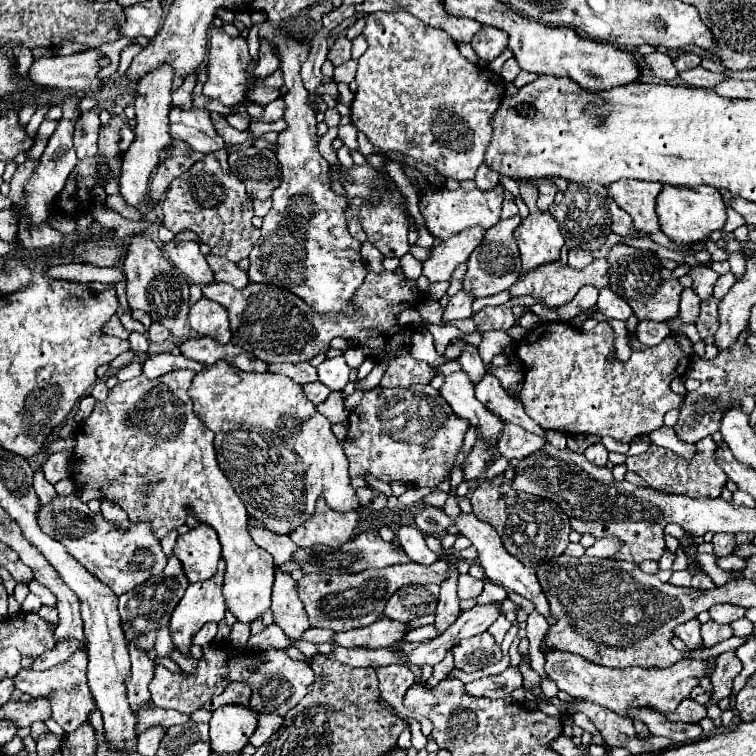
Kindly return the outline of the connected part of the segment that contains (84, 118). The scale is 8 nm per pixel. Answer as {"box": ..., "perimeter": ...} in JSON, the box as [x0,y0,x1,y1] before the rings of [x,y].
{"box":[73,111,99,159],"perimeter":[[[95,111],[83,113],[75,123],[73,145],[79,159],[93,157],[97,153],[97,137],[99,137],[99,115]]]}

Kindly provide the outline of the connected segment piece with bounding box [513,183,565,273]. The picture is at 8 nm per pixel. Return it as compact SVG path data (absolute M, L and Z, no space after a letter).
M527 183L519 185L521 197L529 207L529 217L521 221L515 229L515 239L521 253L521 271L533 271L541 265L555 263L559 259L561 247L565 245L563 235L559 231L557 221L549 213L541 213L535 205L537 201L537 187Z

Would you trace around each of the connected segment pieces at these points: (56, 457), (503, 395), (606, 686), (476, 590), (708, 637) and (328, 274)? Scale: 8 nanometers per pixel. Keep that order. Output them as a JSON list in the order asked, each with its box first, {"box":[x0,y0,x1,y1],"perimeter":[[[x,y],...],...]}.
[{"box":[43,453,71,485],"perimeter":[[[53,453],[43,465],[43,473],[51,485],[55,485],[61,479],[71,477],[69,475],[69,455],[67,453]]]},{"box":[475,373,543,437],"perimeter":[[[487,373],[487,375],[481,379],[481,383],[477,381],[477,385],[475,385],[475,395],[477,395],[477,399],[479,399],[489,411],[495,411],[499,417],[503,417],[503,419],[507,419],[507,421],[511,421],[511,423],[517,423],[519,427],[523,427],[523,429],[527,429],[527,431],[533,431],[533,433],[537,433],[537,435],[543,437],[543,429],[541,429],[531,417],[527,417],[521,401],[515,399],[515,397],[511,397],[511,395],[501,387],[501,383],[499,383],[497,377],[493,377],[493,375]]]},{"box":[545,651,707,717],"perimeter":[[[547,651],[545,653],[545,671],[557,683],[559,689],[577,699],[589,699],[599,703],[621,717],[629,717],[631,707],[645,707],[657,713],[673,713],[677,705],[689,697],[691,689],[699,683],[699,679],[707,673],[707,663],[699,659],[677,661],[669,669],[643,669],[643,667],[627,667],[627,669],[609,669],[597,663],[583,659],[581,655]]]},{"box":[457,573,485,599],"perimeter":[[[469,573],[459,575],[459,585],[457,585],[459,599],[475,599],[475,597],[479,597],[479,593],[483,591],[483,585],[485,585],[485,581],[479,581],[479,579],[471,577]]]},{"box":[701,619,733,647],"perimeter":[[[711,619],[701,625],[701,637],[703,637],[703,643],[705,643],[707,647],[717,645],[717,643],[729,639],[731,635],[733,635],[731,625],[721,625],[721,623],[711,621]]]},{"box":[247,33,367,315],"perimeter":[[[279,33],[275,43],[281,55],[281,71],[287,87],[283,97],[283,121],[287,123],[287,129],[281,131],[275,141],[275,157],[281,163],[283,179],[273,191],[271,211],[263,217],[261,237],[249,253],[251,263],[247,275],[253,283],[269,283],[289,289],[317,313],[351,315],[357,311],[351,297],[363,283],[367,269],[359,253],[361,243],[349,235],[345,225],[343,209],[347,199],[331,189],[329,163],[317,151],[317,113],[309,105],[309,93],[299,75],[309,47]]]}]

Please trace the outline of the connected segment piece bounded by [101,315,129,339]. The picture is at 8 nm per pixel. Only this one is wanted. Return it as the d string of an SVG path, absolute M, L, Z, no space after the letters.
M113 315L113 317L101 327L101 331L103 331L105 335L119 337L119 339L127 339L127 337L129 337L129 331L119 323L119 317L117 317L117 315Z

